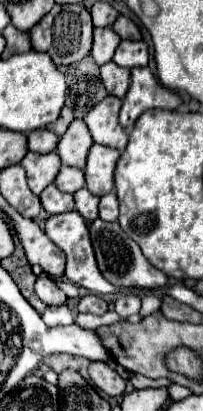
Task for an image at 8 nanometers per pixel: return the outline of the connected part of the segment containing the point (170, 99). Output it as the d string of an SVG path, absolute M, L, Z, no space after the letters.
M134 67L130 77L130 89L124 97L122 109L120 109L120 125L124 129L132 129L134 121L148 109L160 107L160 109L174 109L178 105L178 97L158 85L152 71L148 67Z

